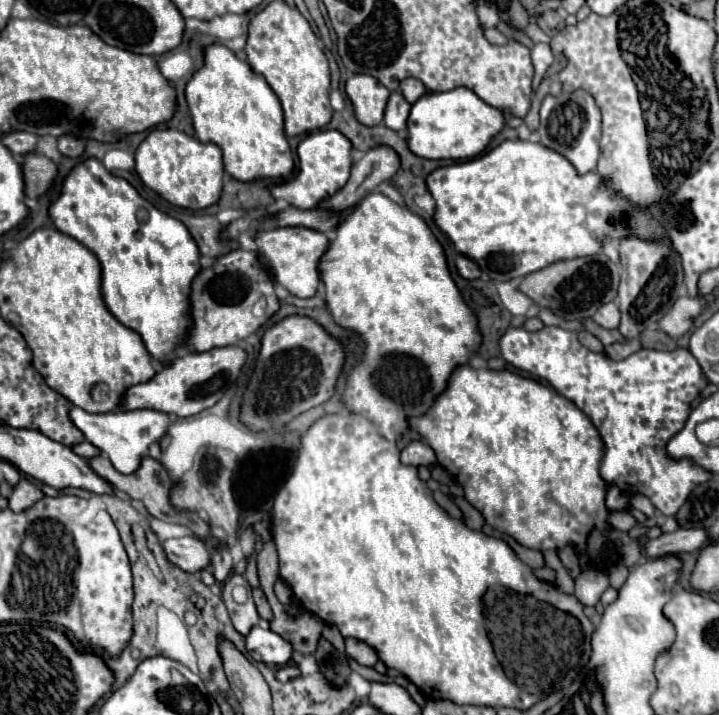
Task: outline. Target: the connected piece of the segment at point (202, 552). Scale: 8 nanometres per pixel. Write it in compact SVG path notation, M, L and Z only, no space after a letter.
M180 537L164 541L164 551L172 563L190 573L200 573L210 567L212 553L210 547L196 537Z

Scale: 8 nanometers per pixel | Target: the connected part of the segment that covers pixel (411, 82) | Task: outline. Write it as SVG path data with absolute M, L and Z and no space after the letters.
M410 77L410 79L404 79L404 83L400 83L400 91L408 103L416 103L416 99L420 99L426 93L426 87L418 79Z

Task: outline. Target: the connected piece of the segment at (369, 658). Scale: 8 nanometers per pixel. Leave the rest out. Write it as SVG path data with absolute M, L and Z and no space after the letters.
M348 637L346 639L346 653L356 659L360 665L366 665L366 667L374 667L376 661L378 661L378 653L376 649L372 649L370 645L358 641L358 639L352 639Z

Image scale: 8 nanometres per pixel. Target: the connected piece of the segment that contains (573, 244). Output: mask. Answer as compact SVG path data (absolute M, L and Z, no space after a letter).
M508 139L476 159L438 167L426 177L426 185L436 201L434 221L440 231L460 255L476 261L492 281L512 281L556 261L594 255L600 251L604 235L620 239L624 235L652 235L656 231L652 211L632 211L624 199L604 187L600 175L594 171L578 175L560 153L532 141Z

